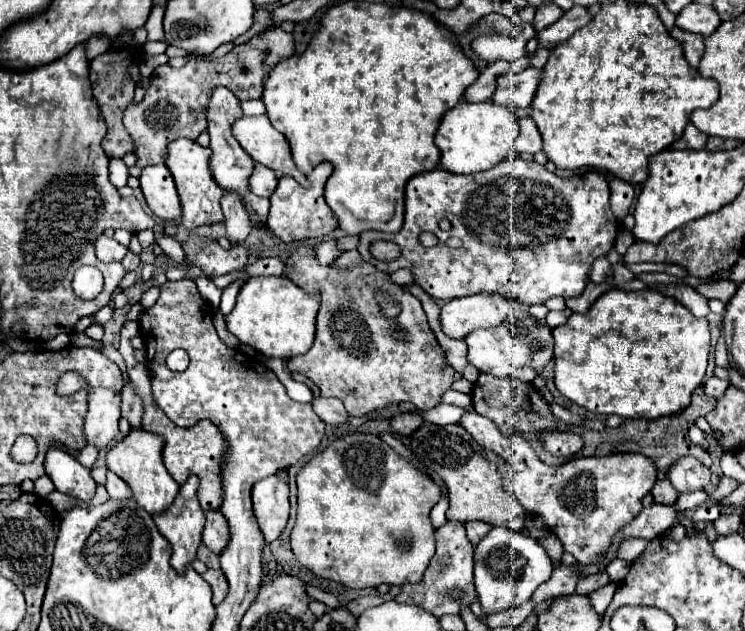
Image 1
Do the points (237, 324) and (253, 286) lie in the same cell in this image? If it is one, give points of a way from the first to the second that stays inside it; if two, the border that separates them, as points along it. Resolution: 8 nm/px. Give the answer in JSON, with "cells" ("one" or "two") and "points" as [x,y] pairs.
{"cells":"one","points":[[247,307]]}

